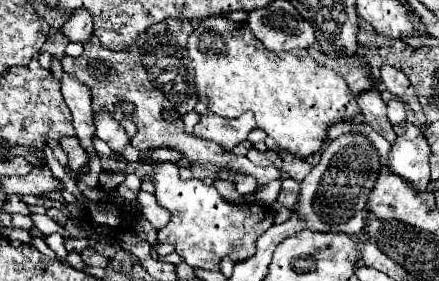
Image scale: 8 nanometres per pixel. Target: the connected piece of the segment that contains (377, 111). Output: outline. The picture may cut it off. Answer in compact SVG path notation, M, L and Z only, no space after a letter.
M369 89L365 93L359 93L357 103L359 103L359 109L363 113L363 121L367 125L371 125L379 135L383 135L389 143L393 143L395 133L393 133L393 127L387 119L387 103L381 99L379 91Z

